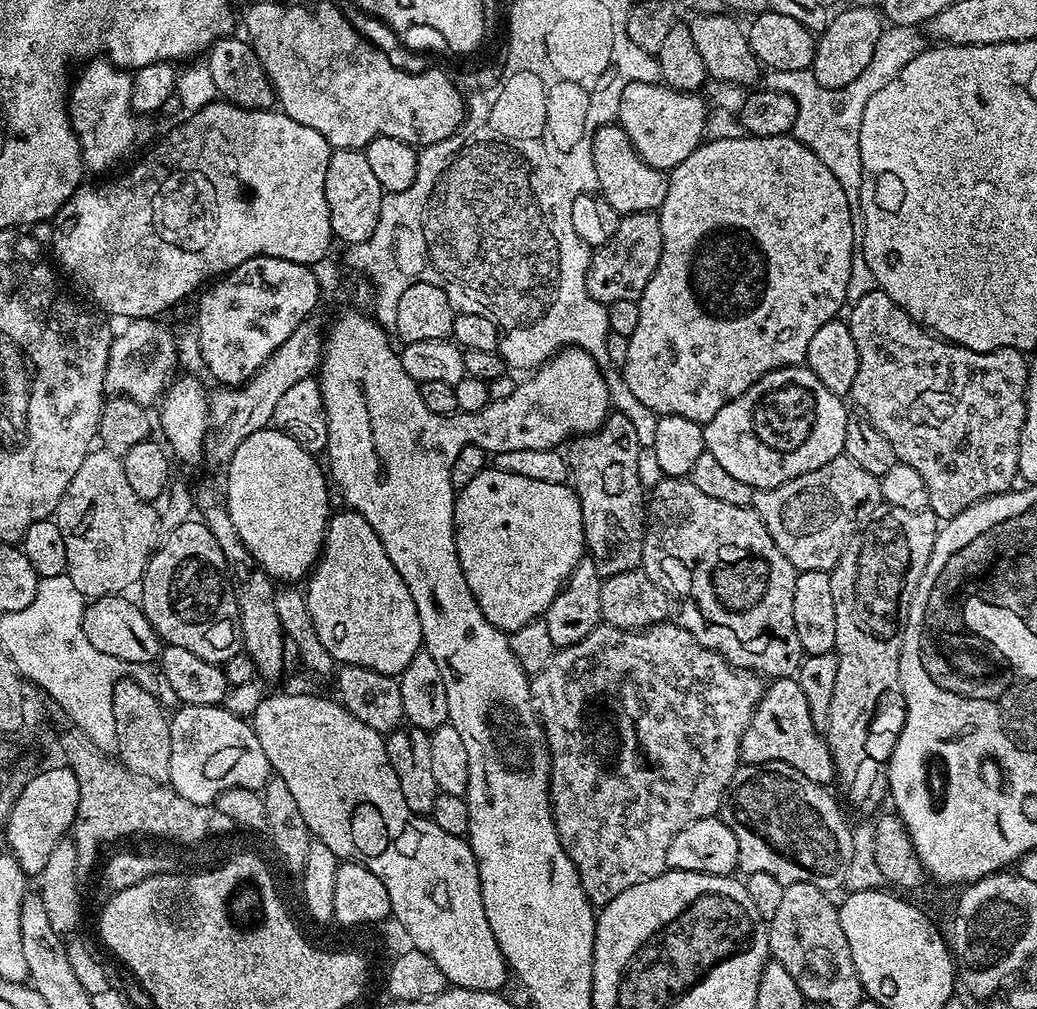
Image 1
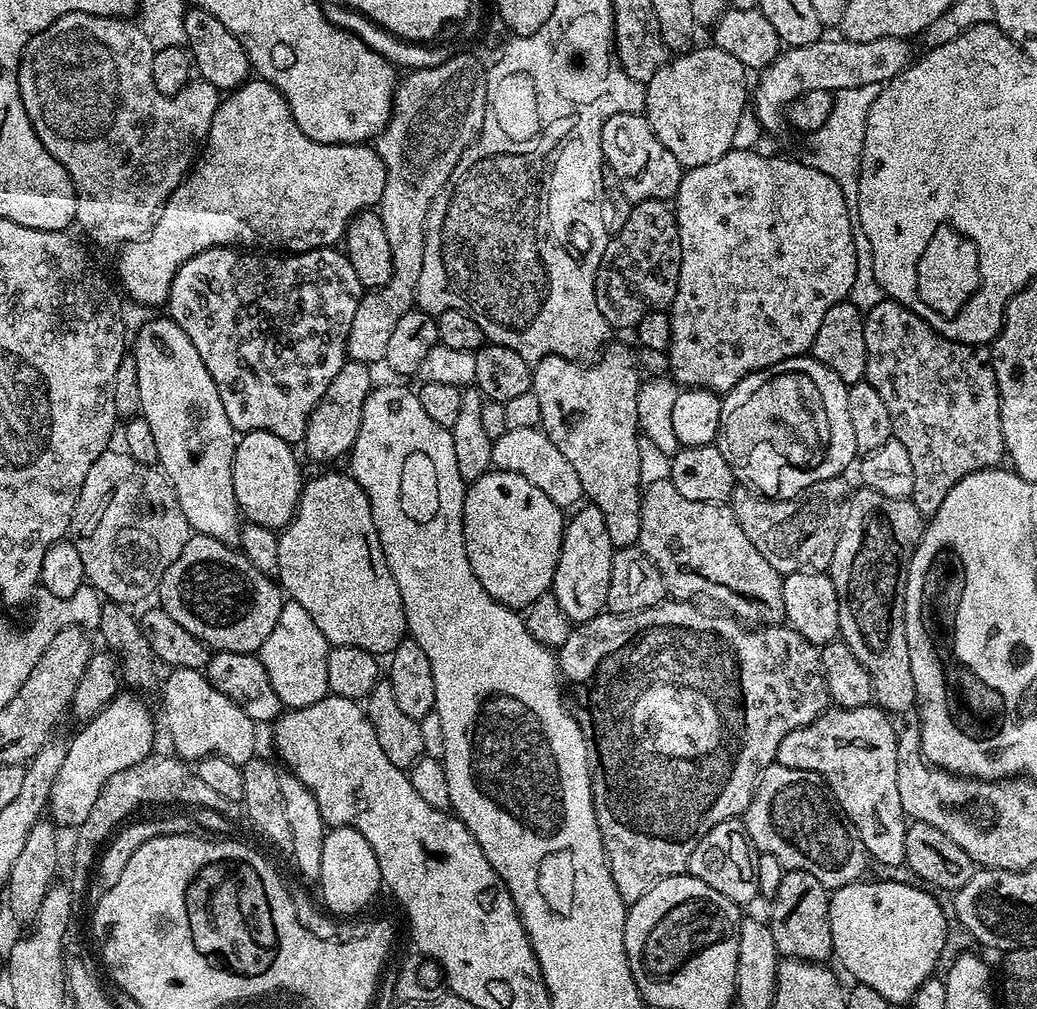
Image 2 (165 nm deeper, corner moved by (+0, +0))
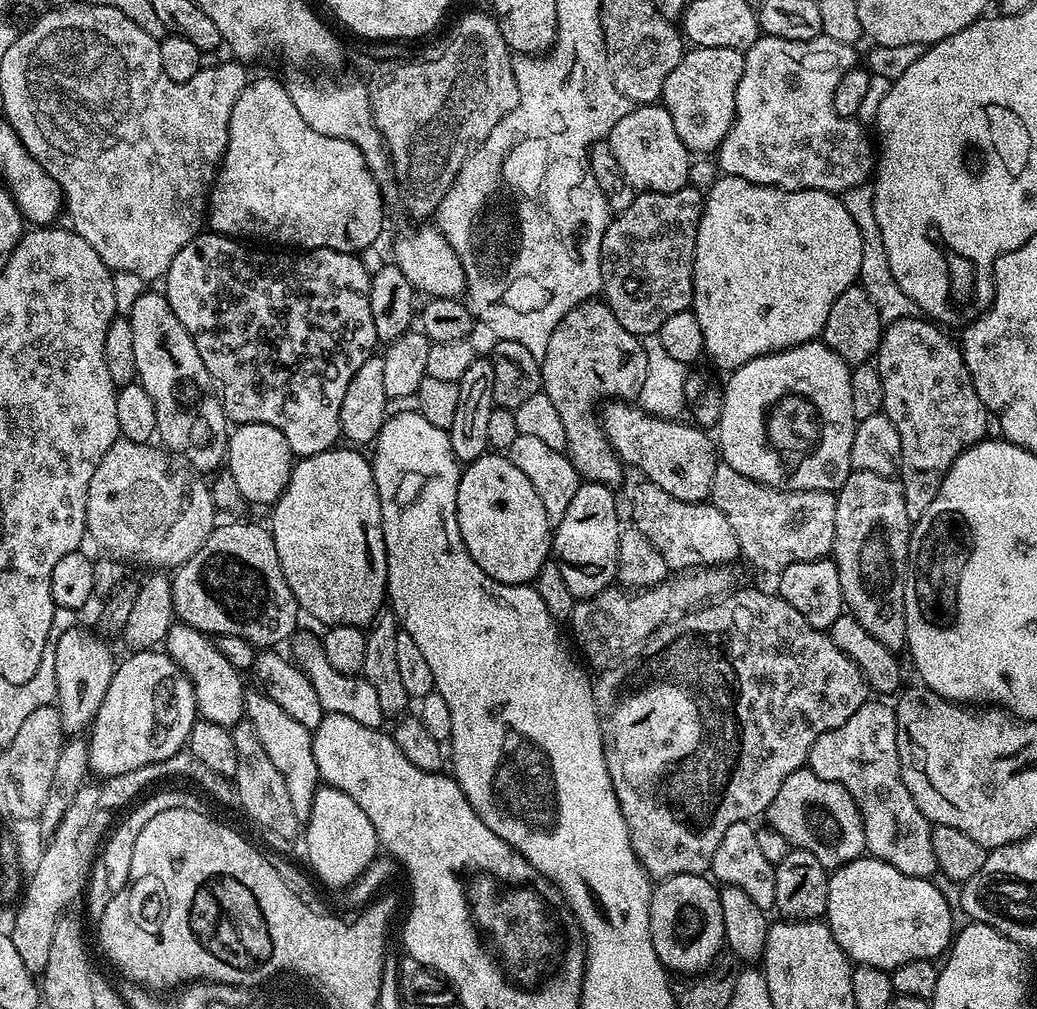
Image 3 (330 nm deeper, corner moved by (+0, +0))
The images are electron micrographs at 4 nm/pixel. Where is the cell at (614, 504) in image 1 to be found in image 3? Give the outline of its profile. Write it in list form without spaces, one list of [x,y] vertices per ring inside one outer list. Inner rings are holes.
[[[600,298],[584,300],[574,306],[574,310],[570,310],[570,314],[566,314],[562,322],[558,322],[554,334],[550,334],[550,342],[546,342],[546,354],[540,360],[542,390],[548,395],[550,402],[554,402],[554,407],[562,417],[568,443],[566,455],[585,481],[616,486],[623,478],[626,465],[606,438],[601,417],[598,415],[598,405],[601,402],[635,401],[642,390],[642,382],[646,382],[647,357],[648,350],[641,337],[630,334],[630,330],[626,330],[626,326],[622,326],[622,322],[614,318],[610,306]]]

